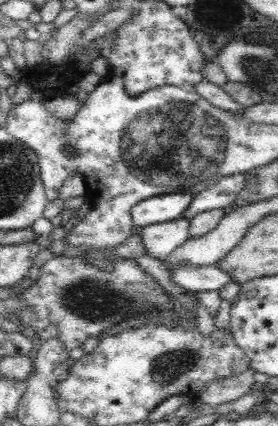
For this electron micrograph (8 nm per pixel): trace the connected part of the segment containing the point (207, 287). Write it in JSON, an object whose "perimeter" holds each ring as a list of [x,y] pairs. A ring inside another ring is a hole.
{"perimeter":[[[217,265],[209,266],[175,266],[169,268],[171,280],[175,284],[193,293],[217,291],[227,284],[231,284],[231,275]]]}

